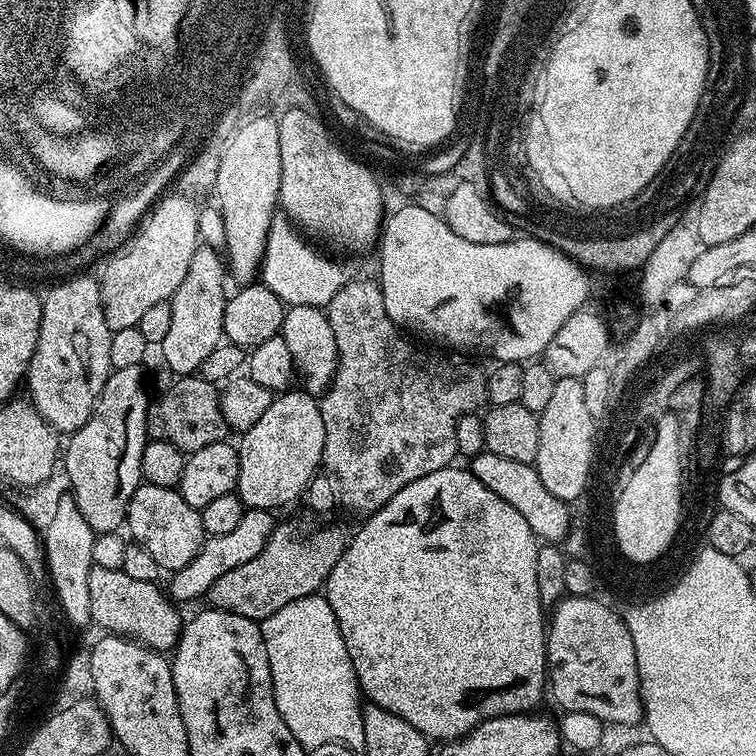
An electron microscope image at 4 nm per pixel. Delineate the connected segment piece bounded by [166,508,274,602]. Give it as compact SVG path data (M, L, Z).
M249 508L244 511L238 526L230 530L227 534L208 536L204 544L194 554L194 559L182 570L171 573L169 584L166 584L166 591L173 601L196 600L207 597L210 586L226 574L226 570L234 570L234 566L242 566L242 562L250 562L250 558L255 558L262 546L270 538L274 527L273 513L266 508Z

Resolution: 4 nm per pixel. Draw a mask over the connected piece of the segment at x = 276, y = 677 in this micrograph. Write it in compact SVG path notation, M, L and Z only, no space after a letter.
M327 595L298 598L260 624L266 642L266 658L270 658L270 678L274 686L274 702L282 722L290 726L290 734L306 750L323 744L345 744L357 754L364 751L364 708L360 683L354 674L354 662L346 654L346 642L330 610Z

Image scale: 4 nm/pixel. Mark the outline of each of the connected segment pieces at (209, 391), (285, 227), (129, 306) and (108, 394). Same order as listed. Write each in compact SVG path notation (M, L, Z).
M193 374L173 379L173 384L164 392L164 397L160 400L160 424L164 427L163 435L180 452L185 454L194 450L202 450L202 446L221 443L225 439L224 435L229 435L230 429L224 420L222 406L220 405L220 392L208 380L203 380L203 375Z
M273 216L264 251L264 263L260 265L258 276L267 288L278 294L285 306L312 306L323 309L334 298L334 294L349 282L350 274L338 261L323 256L307 242L310 243L302 235L301 229L287 216Z
M165 195L152 204L139 227L120 249L114 250L103 261L104 269L98 272L100 293L106 314L106 326L111 332L139 325L142 314L149 306L163 300L171 301L174 290L182 286L190 258L198 247L198 204L191 195Z
M142 366L113 369L90 418L65 445L62 461L69 474L71 495L93 532L115 532L126 521L130 498L142 483L142 450L148 441L148 396Z

